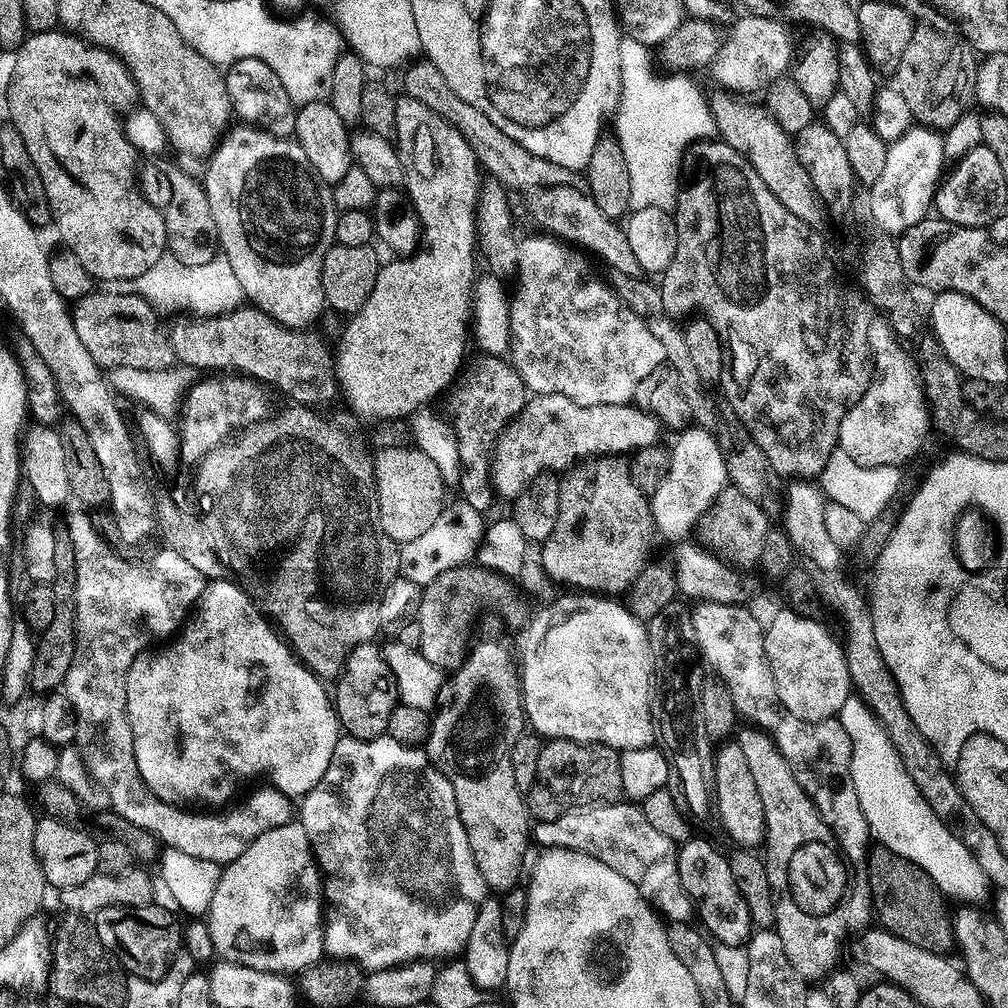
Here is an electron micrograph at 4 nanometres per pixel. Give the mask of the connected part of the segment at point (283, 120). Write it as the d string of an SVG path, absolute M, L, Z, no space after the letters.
M242 58L238 62L227 65L223 73L226 94L232 103L233 113L241 116L245 125L259 128L272 136L291 137L296 131L297 104L286 94L286 86L282 86L282 78L266 66L258 58Z

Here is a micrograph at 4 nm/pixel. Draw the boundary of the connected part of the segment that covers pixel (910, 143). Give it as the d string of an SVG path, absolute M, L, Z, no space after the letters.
M931 126L909 127L907 132L899 133L896 141L888 144L886 154L886 167L882 170L878 182L870 185L870 193L873 200L874 215L877 225L893 234L899 234L910 230L916 224L920 224L929 215L930 207L933 205L933 195L942 180L940 171L944 168L944 150L946 150L945 137L937 129Z

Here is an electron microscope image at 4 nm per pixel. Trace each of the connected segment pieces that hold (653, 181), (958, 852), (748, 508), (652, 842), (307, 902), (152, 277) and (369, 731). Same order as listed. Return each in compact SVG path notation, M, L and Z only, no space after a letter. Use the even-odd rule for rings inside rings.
M625 35L620 41L620 91L618 93L619 111L624 111L616 120L614 135L620 142L620 149L624 155L626 170L630 174L630 204L633 209L654 206L655 208L668 208L675 205L677 195L682 187L680 180L680 163L691 149L692 145L701 139L700 127L706 120L706 108L700 105L700 96L688 78L672 78L676 80L663 80L652 69L654 56L650 53L649 45L638 42L630 35ZM672 100L676 107L677 116L660 116L660 111Z
M852 694L842 706L838 719L851 742L851 776L859 808L863 812L869 833L874 835L901 861L916 865L947 897L954 896L966 904L980 904L990 891L986 874L969 848L937 815L910 778L902 758L893 746L883 719L859 696Z
M729 486L718 494L718 498L708 507L706 514L702 514L694 529L695 535L700 535L699 543L719 560L747 570L751 564L759 565L760 555L768 541L770 525L764 510L766 508L763 503L751 500L736 487Z
M619 800L614 804L594 804L590 808L576 809L559 816L557 820L539 821L531 829L530 836L544 850L567 844L595 850L623 876L630 878L645 900L655 905L669 921L688 922L693 919L693 897L687 896L680 882L677 841L650 825L643 807L637 803Z
M299 822L278 825L276 828L266 830L254 838L253 841L249 842L249 845L245 848L245 852L236 861L230 861L223 871L221 871L220 880L214 890L214 898L208 906L208 915L206 917L208 937L212 940L213 949L227 960L236 960L240 964L246 964L254 970L262 970L263 972L299 974L304 969L310 967L311 964L317 964L326 952L324 947L326 912L323 907L320 909L320 904L322 905L322 873L317 865L315 856L312 854L312 843L306 830Z
M165 254L161 260L154 262L146 274L138 274L138 278L127 281L127 291L153 302L161 300L168 308L181 308L182 311L196 312L197 317L220 316L223 312L233 312L245 303L246 297L242 282L238 282L238 274L230 266L230 262L217 258L200 266L181 264L176 257Z
M368 646L354 649L334 684L334 707L343 731L347 735L357 736L359 740L385 735L389 716L400 700L399 689L390 683L388 664L382 659L381 653L379 656L370 649Z

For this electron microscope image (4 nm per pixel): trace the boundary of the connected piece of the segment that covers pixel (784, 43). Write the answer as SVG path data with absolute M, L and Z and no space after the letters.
M752 16L748 20L742 21L729 36L727 33L720 49L710 61L713 78L724 87L721 89L732 94L756 92L760 88L760 83L762 83L762 88L765 81L771 82L781 79L787 73L784 71L788 67L789 71L794 64L794 56L792 60L792 36L779 24L779 19Z

